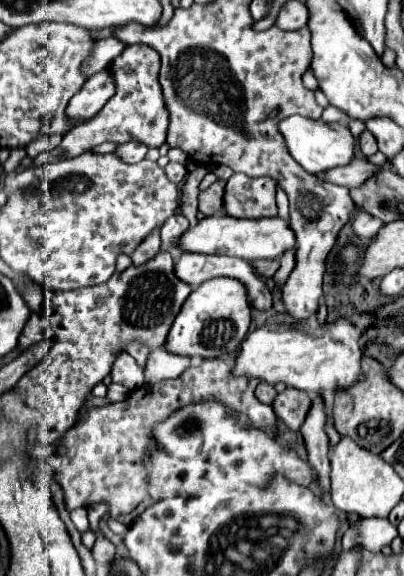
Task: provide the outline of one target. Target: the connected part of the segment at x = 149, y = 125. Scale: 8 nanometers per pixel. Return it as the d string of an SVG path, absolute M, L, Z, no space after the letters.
M143 44L127 46L123 54L119 54L113 60L111 66L115 76L115 86L117 86L115 94L101 108L101 112L97 112L91 120L79 124L77 128L69 130L63 136L63 142L53 152L49 152L49 162L75 158L103 142L123 144L135 140L147 144L147 148L159 148L165 142L167 126L169 126L169 112L165 108L163 92L159 84L159 68L161 68L161 58L153 48Z

